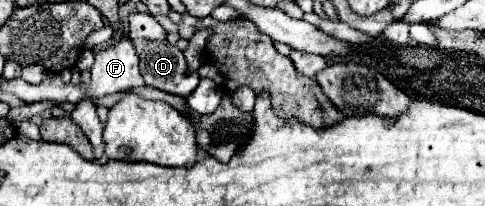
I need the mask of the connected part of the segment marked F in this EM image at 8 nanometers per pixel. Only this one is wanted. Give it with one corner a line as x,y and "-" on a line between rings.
120,40
114,46
96,52
92,66
92,82
86,88
90,96
100,98
140,86
144,86
144,80
138,70
136,50
128,40

